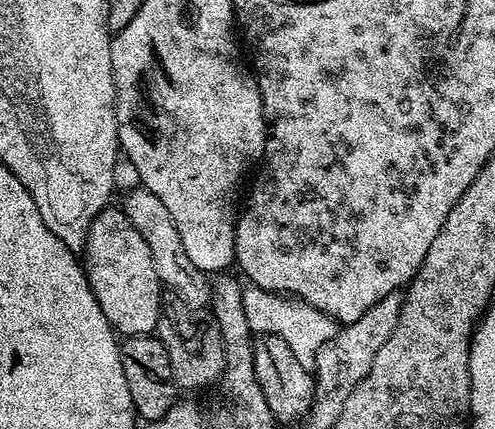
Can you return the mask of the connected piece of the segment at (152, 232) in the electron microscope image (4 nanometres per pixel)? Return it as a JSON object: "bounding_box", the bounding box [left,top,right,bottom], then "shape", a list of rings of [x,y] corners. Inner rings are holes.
{"bounding_box":[119,187,211,306],"shape":[[[145,187],[133,188],[130,192],[124,193],[120,197],[119,207],[125,216],[131,222],[131,226],[135,226],[135,230],[139,230],[139,235],[143,238],[143,242],[147,242],[147,247],[151,249],[151,262],[155,262],[155,274],[159,274],[162,285],[166,289],[169,288],[174,292],[174,297],[180,298],[184,303],[190,306],[205,306],[211,300],[211,280],[206,273],[199,270],[199,266],[195,266],[195,262],[191,262],[191,258],[187,258],[187,250],[183,250],[183,238],[179,238],[179,229],[175,227],[175,221],[171,219],[171,214],[167,211],[167,206],[163,206],[163,201],[155,198],[155,194],[151,194],[151,190]]]}

